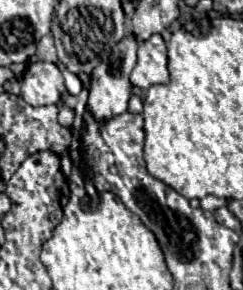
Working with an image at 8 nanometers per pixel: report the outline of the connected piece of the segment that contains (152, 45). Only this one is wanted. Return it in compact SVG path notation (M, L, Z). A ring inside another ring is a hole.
M153 34L147 42L139 46L137 64L131 72L131 84L147 90L153 84L167 84L169 70L167 70L167 48L159 34Z

